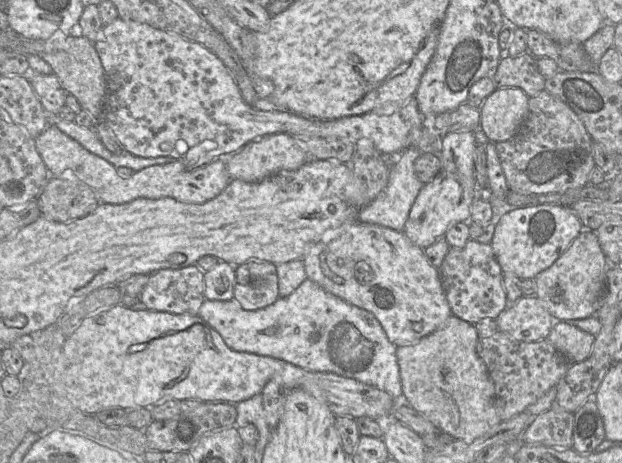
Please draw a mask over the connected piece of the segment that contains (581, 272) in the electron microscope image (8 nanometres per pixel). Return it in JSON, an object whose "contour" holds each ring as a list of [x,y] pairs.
{"contour":[[[583,229],[567,250],[546,270],[535,277],[537,298],[555,320],[570,321],[596,315],[606,290],[606,259],[594,231]]]}

